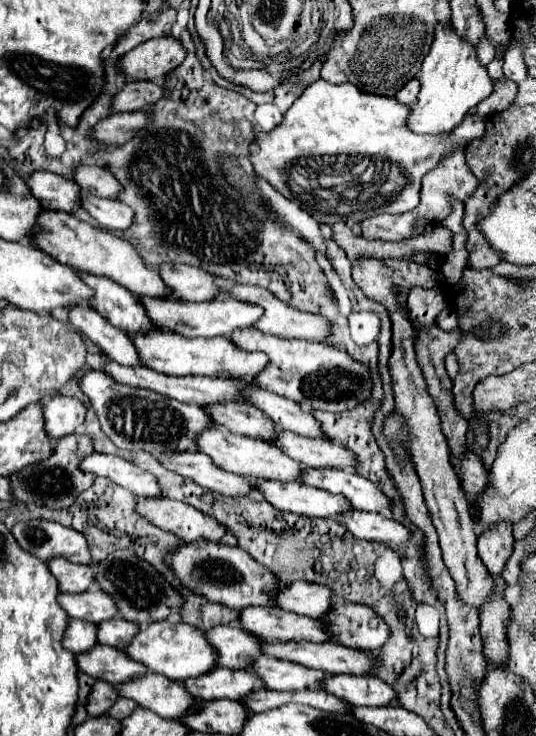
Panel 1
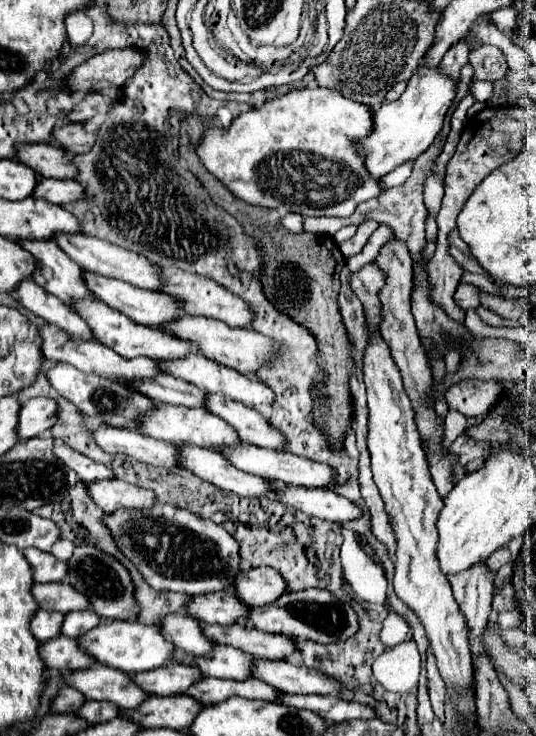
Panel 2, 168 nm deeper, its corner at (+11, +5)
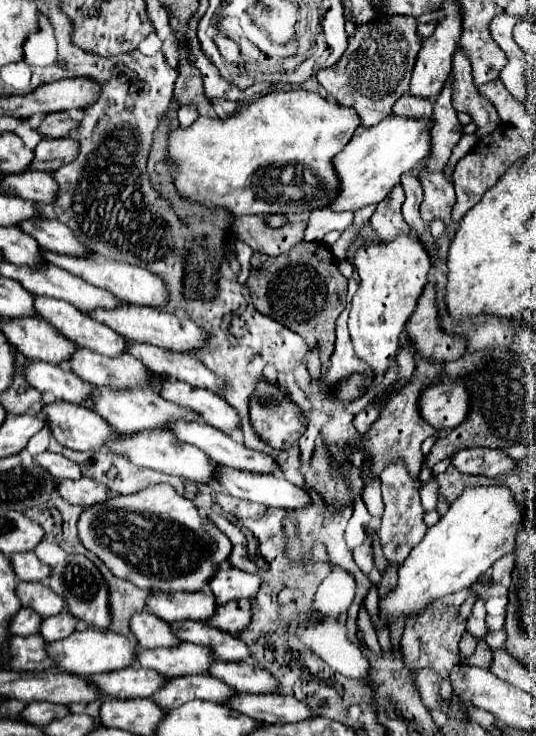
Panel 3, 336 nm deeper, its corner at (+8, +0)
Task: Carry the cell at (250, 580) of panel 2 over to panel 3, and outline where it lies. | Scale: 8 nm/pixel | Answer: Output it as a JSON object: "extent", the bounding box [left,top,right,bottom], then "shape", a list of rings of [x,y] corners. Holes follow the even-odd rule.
{"extent":[208,567,260,605],"shape":[[[228,567],[216,571],[212,579],[208,581],[208,587],[216,599],[218,605],[238,599],[252,599],[260,589],[260,577]]]}

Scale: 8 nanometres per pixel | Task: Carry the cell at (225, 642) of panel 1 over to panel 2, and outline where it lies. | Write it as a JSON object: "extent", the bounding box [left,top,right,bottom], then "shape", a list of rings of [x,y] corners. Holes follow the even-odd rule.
{"extent":[161,614,215,656],"shape":[[[171,614],[161,624],[165,638],[191,656],[209,654],[209,650],[215,646],[213,640],[205,638],[201,626],[203,624],[197,622],[197,618],[189,618],[187,614]]]}

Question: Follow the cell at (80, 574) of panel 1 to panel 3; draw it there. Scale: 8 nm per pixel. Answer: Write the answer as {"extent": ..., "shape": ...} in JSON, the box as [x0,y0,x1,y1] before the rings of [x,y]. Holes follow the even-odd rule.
{"extent":[10,551,44,581],"shape":[[[32,551],[10,555],[10,563],[12,563],[12,569],[20,581],[42,581],[44,565]]]}

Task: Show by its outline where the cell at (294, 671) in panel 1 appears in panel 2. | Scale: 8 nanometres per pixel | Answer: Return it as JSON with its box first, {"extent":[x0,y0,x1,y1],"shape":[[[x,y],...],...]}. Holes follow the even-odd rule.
{"extent":[193,644,257,680],"shape":[[[217,644],[215,650],[203,658],[195,658],[193,664],[197,668],[203,670],[203,674],[207,676],[213,676],[213,678],[229,678],[229,680],[245,680],[245,678],[253,678],[253,662],[257,658],[251,658],[249,654],[233,648],[233,646],[221,646]]]}

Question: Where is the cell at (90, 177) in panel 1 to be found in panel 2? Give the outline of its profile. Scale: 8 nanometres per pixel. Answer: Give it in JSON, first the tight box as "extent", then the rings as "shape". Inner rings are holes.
{"extent":[17,144,77,178],"shape":[[[29,144],[17,148],[17,158],[45,178],[75,178],[77,166],[73,166],[71,154],[65,154],[61,146]]]}

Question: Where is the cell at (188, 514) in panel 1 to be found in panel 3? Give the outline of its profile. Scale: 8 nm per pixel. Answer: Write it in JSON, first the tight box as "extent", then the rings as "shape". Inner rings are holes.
{"extent":[56,477,108,507],"shape":[[[82,477],[78,481],[74,481],[74,479],[58,479],[56,491],[64,501],[68,501],[72,505],[82,505],[82,507],[100,503],[108,495],[108,489],[102,483],[92,481],[88,477]]]}

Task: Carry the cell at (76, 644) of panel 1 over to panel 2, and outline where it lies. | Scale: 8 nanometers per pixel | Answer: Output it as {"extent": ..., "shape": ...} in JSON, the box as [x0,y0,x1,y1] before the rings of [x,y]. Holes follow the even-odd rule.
{"extent":[31,610,63,642],"shape":[[[37,610],[35,616],[33,616],[33,622],[31,622],[31,632],[37,640],[45,642],[49,638],[55,638],[61,634],[61,622],[63,622],[63,614],[49,614],[47,610]]]}

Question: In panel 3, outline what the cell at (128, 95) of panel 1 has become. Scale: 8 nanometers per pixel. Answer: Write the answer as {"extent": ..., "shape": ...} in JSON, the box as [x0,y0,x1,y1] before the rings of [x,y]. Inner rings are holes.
{"extent":[36,113,76,139],"shape":[[[50,113],[36,127],[36,131],[44,139],[60,139],[60,137],[68,137],[74,127],[76,127],[76,121],[70,121],[68,115],[64,115],[64,113]]]}

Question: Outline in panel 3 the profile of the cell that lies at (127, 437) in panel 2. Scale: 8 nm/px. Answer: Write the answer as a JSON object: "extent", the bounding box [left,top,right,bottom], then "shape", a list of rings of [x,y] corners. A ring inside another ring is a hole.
{"extent":[42,403,114,451],"shape":[[[46,403],[42,407],[42,415],[56,441],[76,451],[102,449],[108,435],[114,433],[100,415],[76,403]]]}

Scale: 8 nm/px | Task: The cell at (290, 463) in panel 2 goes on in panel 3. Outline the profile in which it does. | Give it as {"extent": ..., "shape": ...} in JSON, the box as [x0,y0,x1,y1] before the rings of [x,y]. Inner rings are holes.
{"extent":[168,421,280,473],"shape":[[[180,421],[180,423],[172,423],[168,431],[174,433],[174,437],[180,439],[180,443],[190,443],[198,447],[216,463],[224,463],[228,467],[236,467],[252,473],[280,471],[278,463],[272,457],[246,449],[236,437],[222,433],[212,425]]]}

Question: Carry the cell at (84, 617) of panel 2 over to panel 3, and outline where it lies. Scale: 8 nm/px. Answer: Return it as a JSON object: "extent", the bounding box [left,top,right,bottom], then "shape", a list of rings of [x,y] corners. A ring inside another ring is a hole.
{"extent":[38,611,76,643],"shape":[[[62,611],[60,615],[42,619],[42,625],[40,625],[38,635],[44,641],[52,643],[52,641],[58,641],[58,639],[64,639],[64,637],[72,635],[74,633],[74,625],[76,625],[76,619],[68,611]]]}

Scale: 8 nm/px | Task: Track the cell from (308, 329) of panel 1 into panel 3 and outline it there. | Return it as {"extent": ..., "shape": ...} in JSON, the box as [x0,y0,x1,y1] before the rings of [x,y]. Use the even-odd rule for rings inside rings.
{"extent":[48,251,168,307],"shape":[[[48,251],[48,263],[56,267],[64,267],[64,271],[72,271],[72,275],[82,275],[82,279],[88,279],[88,283],[92,283],[94,287],[104,287],[106,291],[112,291],[112,295],[116,295],[118,299],[124,299],[126,303],[132,303],[132,305],[158,307],[168,301],[168,291],[166,291],[164,281],[160,281],[160,277],[152,275],[150,271],[134,267],[134,265],[108,261],[108,259],[96,259],[96,257],[76,259],[76,255],[52,255],[50,251]]]}

